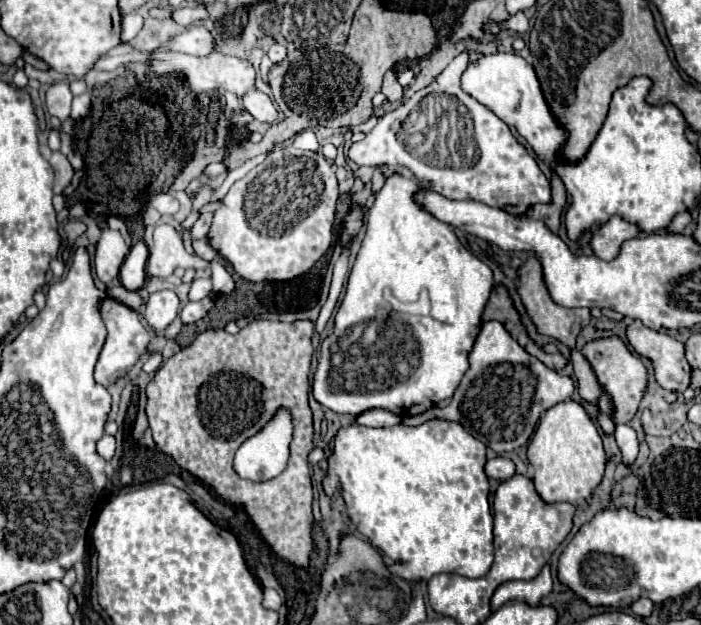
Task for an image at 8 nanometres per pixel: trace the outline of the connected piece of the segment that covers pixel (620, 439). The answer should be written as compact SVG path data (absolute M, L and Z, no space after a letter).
M613 420L613 424L615 424L615 440L617 440L617 446L619 446L623 458L627 462L633 462L639 452L639 442L637 442L635 430L627 424L617 424L615 420Z

